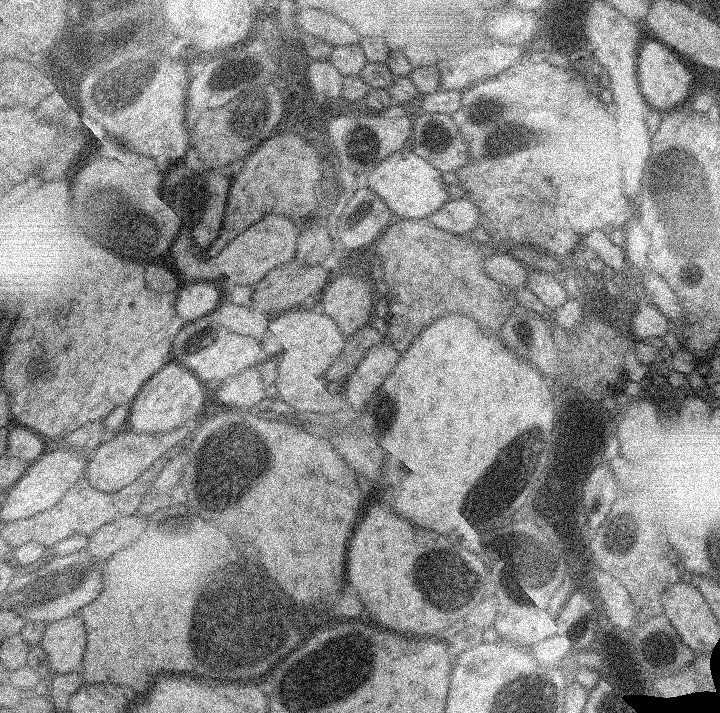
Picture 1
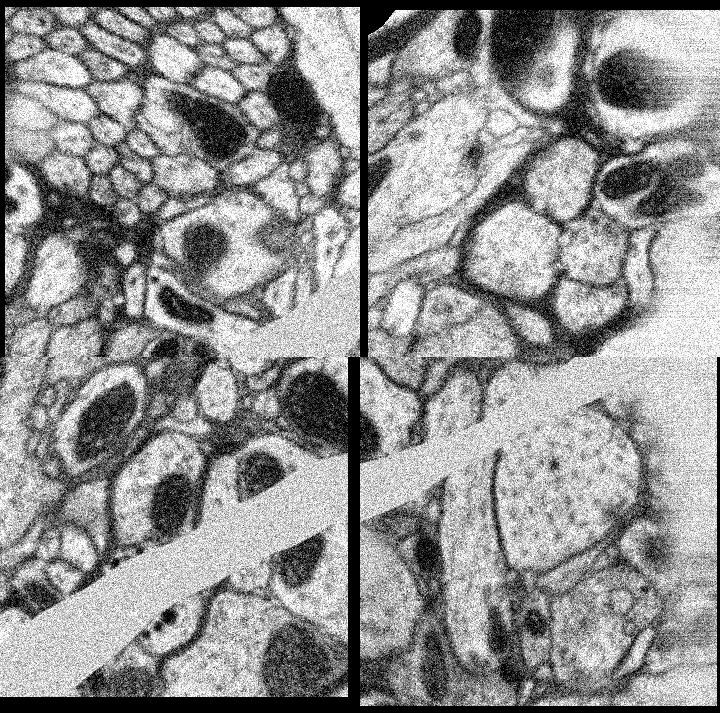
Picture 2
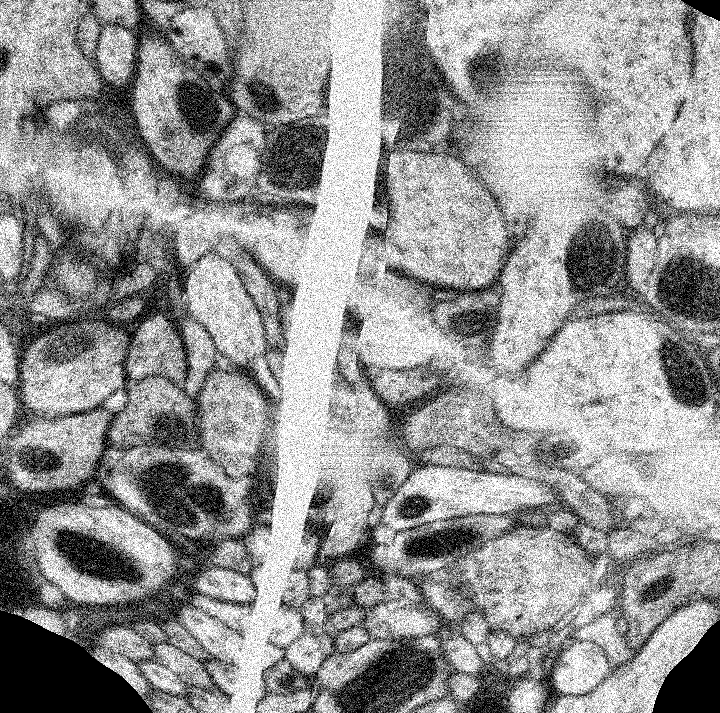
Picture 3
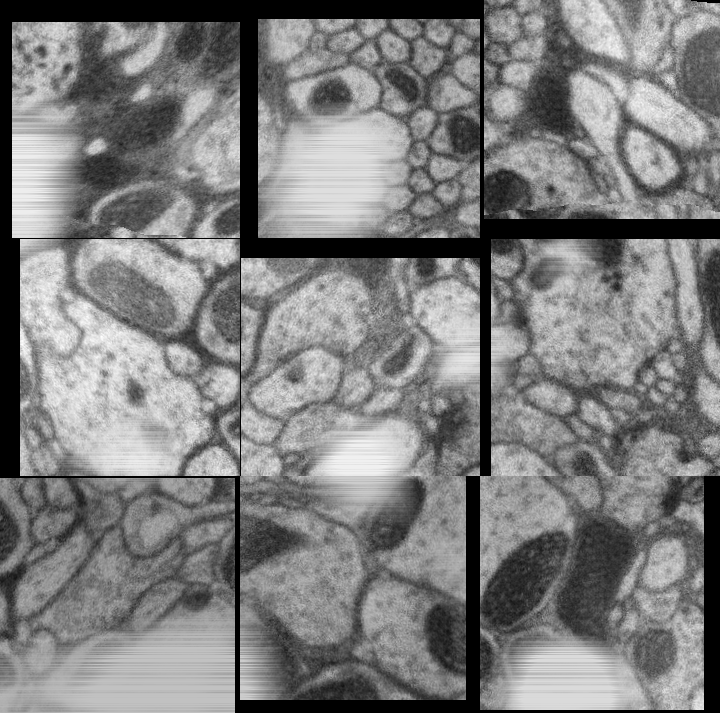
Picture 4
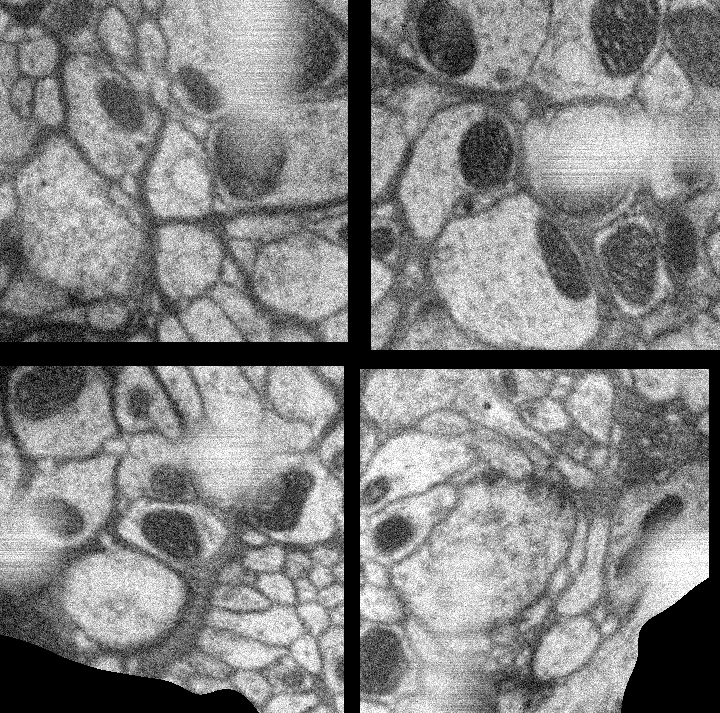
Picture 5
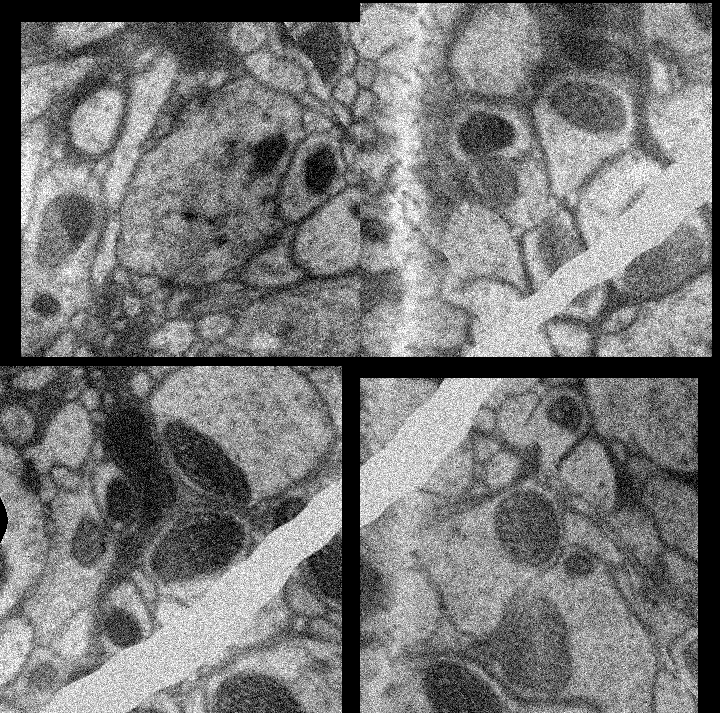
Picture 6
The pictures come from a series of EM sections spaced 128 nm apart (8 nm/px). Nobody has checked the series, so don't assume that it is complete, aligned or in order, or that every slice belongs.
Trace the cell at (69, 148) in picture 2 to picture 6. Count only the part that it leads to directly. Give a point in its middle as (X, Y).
(386, 88)

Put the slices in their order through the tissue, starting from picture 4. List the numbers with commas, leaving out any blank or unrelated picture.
4, 1, 6, 5, 3, 2

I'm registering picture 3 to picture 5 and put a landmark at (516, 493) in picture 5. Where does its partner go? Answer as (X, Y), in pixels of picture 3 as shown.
(542, 533)

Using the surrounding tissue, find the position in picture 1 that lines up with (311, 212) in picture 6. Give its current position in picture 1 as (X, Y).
(449, 171)

